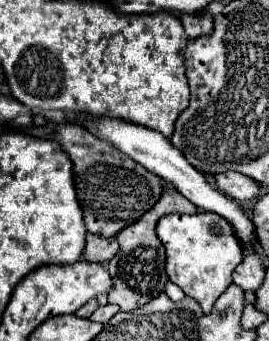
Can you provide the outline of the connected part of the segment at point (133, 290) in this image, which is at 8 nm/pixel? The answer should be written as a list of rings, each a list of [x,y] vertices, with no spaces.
[[[165,190],[161,194],[161,200],[149,212],[145,212],[145,216],[141,216],[141,220],[137,220],[129,228],[123,228],[115,236],[119,246],[121,246],[121,252],[117,252],[117,256],[113,256],[113,260],[105,264],[105,268],[107,268],[107,272],[111,274],[111,280],[113,280],[113,286],[109,290],[109,304],[117,304],[121,310],[131,312],[135,308],[141,308],[143,304],[147,304],[149,300],[153,300],[155,296],[159,296],[165,290],[165,284],[167,284],[165,248],[155,234],[155,226],[157,226],[161,216],[173,214],[173,212],[195,214],[197,206],[191,204],[179,192]]]

